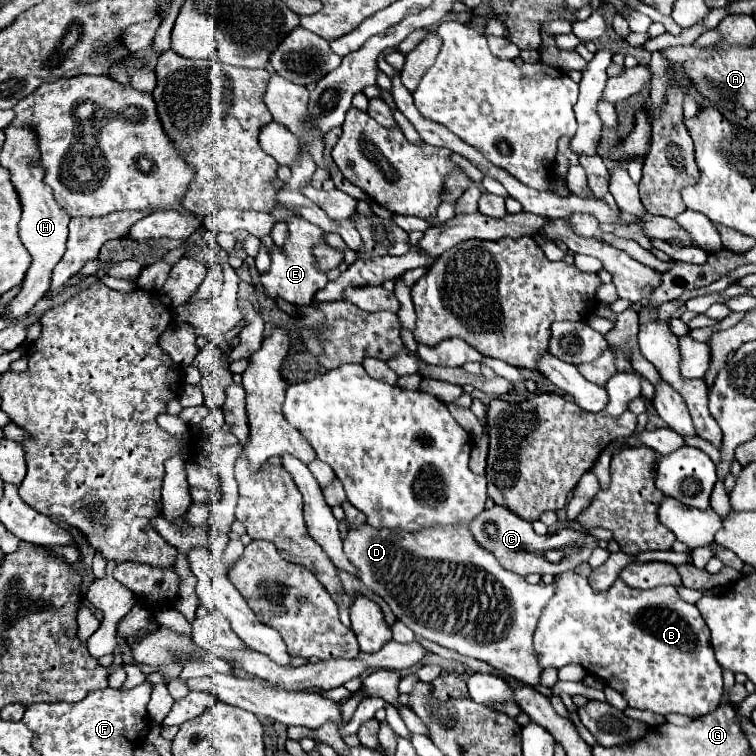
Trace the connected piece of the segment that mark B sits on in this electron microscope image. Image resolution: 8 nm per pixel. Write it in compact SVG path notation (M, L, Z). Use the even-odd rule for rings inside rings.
M565 571L555 577L555 595L539 619L533 647L541 669L581 665L587 673L601 677L611 689L619 691L629 707L635 709L647 709L659 715L681 713L695 719L715 711L723 697L723 671L713 657L707 623L697 607L683 601L671 585L631 589L617 579L607 593L593 593L585 577Z

